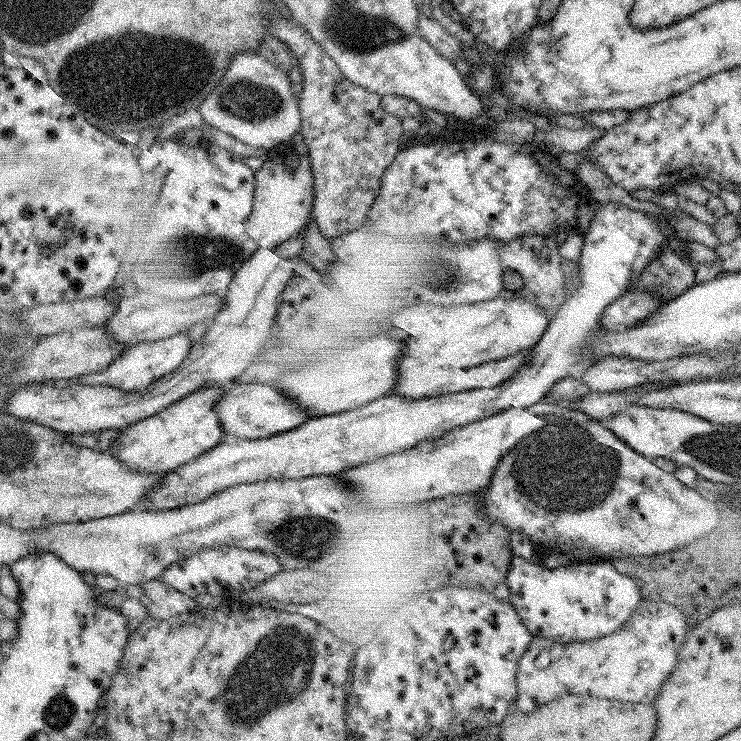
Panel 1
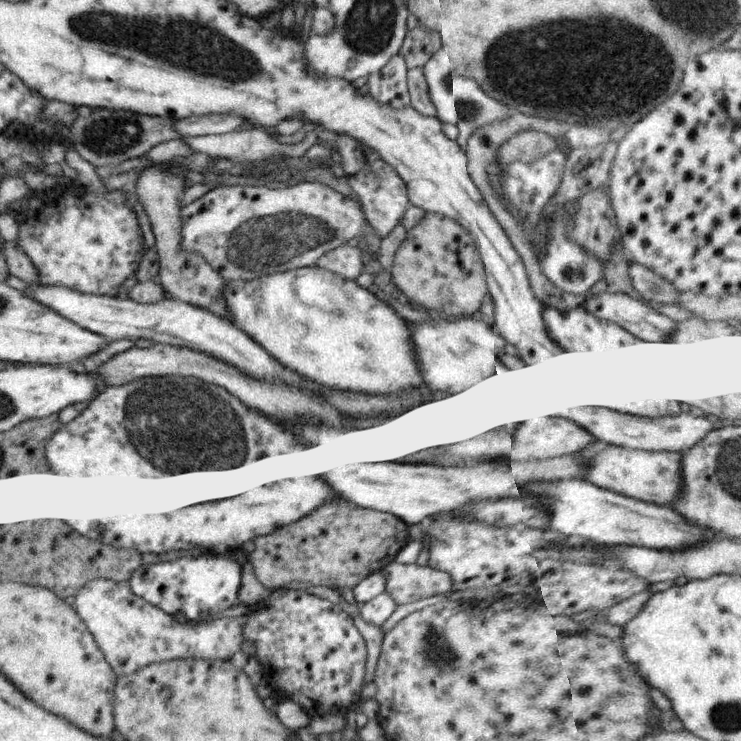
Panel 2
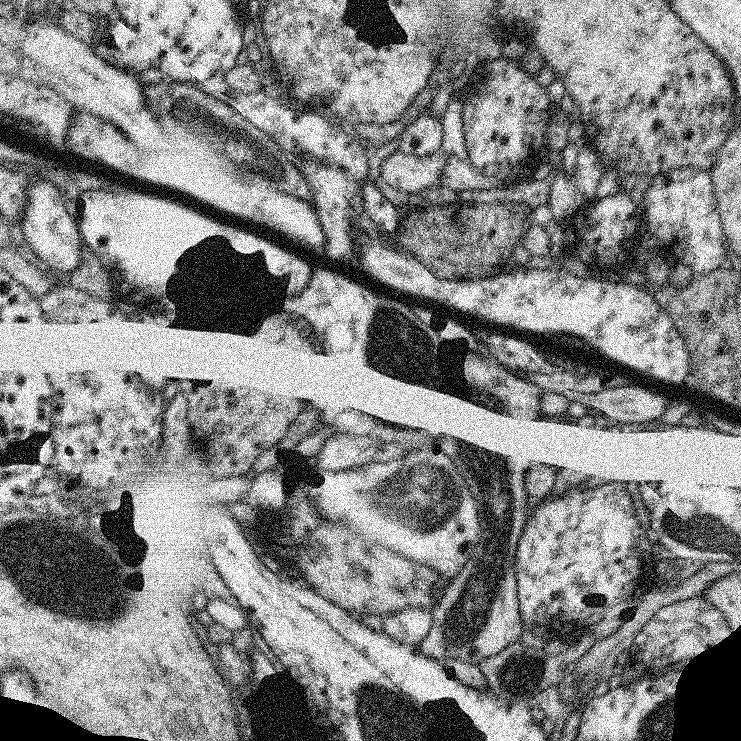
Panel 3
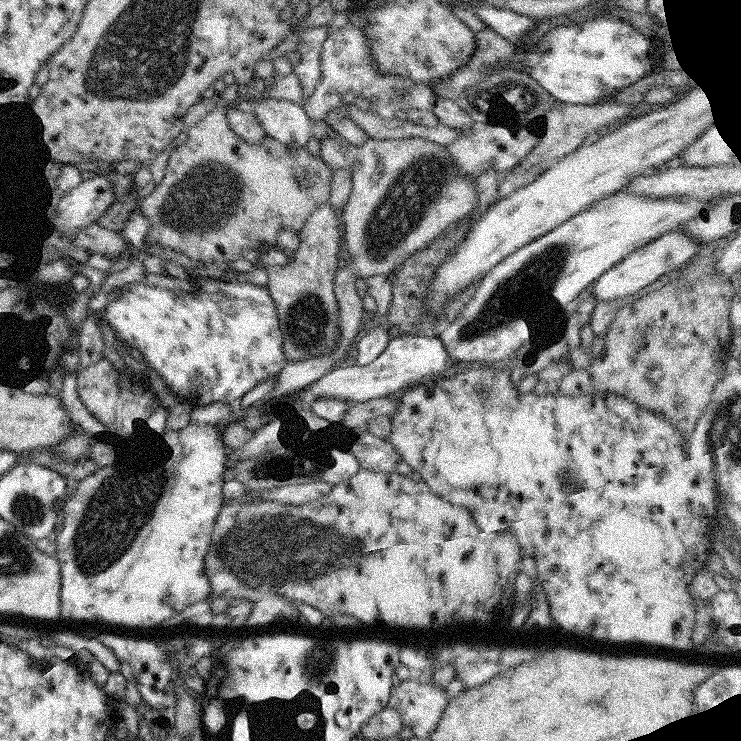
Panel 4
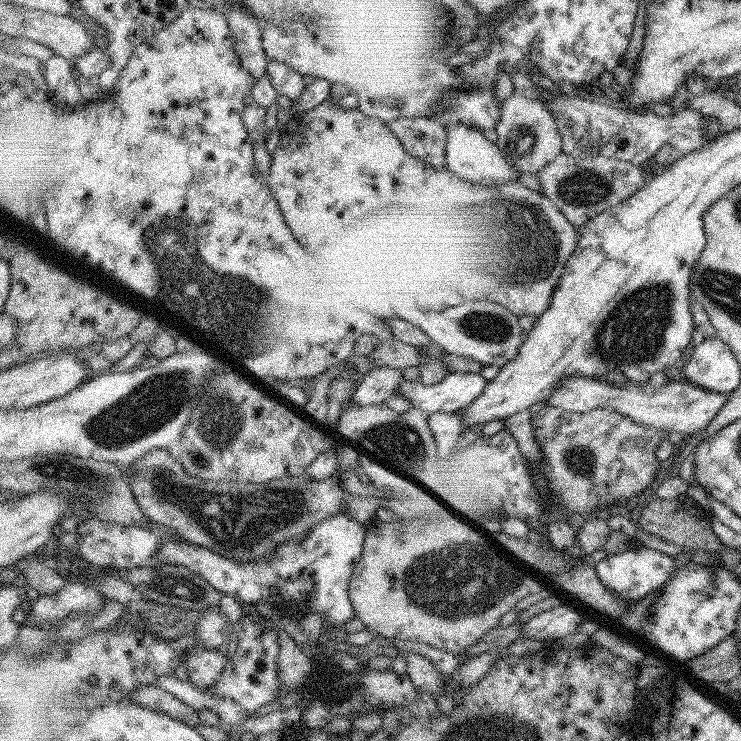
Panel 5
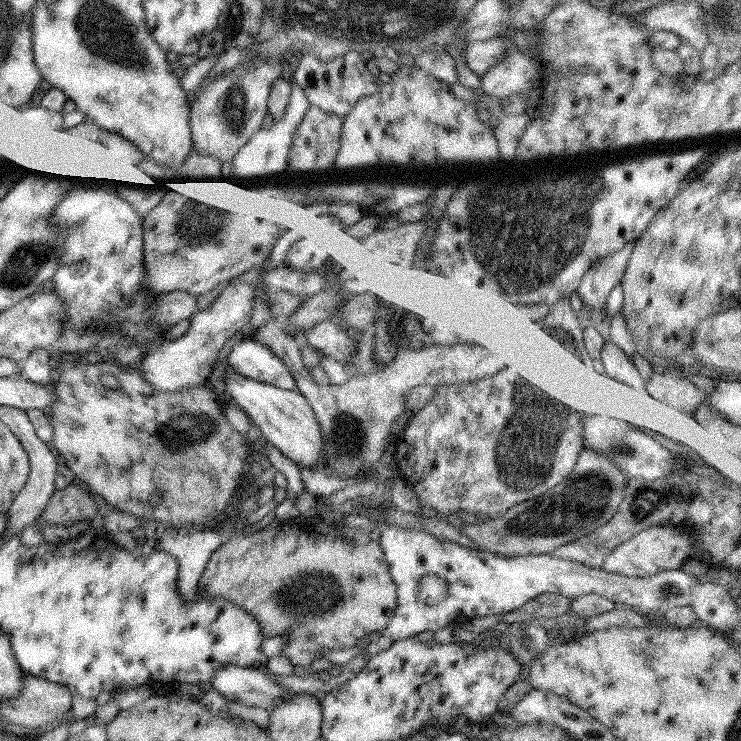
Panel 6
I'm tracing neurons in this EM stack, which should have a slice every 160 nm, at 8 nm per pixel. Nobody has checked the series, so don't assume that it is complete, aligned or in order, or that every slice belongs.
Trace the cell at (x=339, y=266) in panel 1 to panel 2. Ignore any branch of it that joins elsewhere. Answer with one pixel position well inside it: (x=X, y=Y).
(x=343, y=260)

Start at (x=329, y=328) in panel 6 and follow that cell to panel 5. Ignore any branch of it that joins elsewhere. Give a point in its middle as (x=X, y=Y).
(x=378, y=386)

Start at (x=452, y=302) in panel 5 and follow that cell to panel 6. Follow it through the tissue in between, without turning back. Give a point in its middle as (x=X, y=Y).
(x=310, y=250)

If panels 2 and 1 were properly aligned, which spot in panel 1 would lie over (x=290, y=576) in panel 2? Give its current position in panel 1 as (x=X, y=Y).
(x=454, y=587)

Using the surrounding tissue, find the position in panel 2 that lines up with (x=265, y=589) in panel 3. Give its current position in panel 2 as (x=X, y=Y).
(x=369, y=116)

